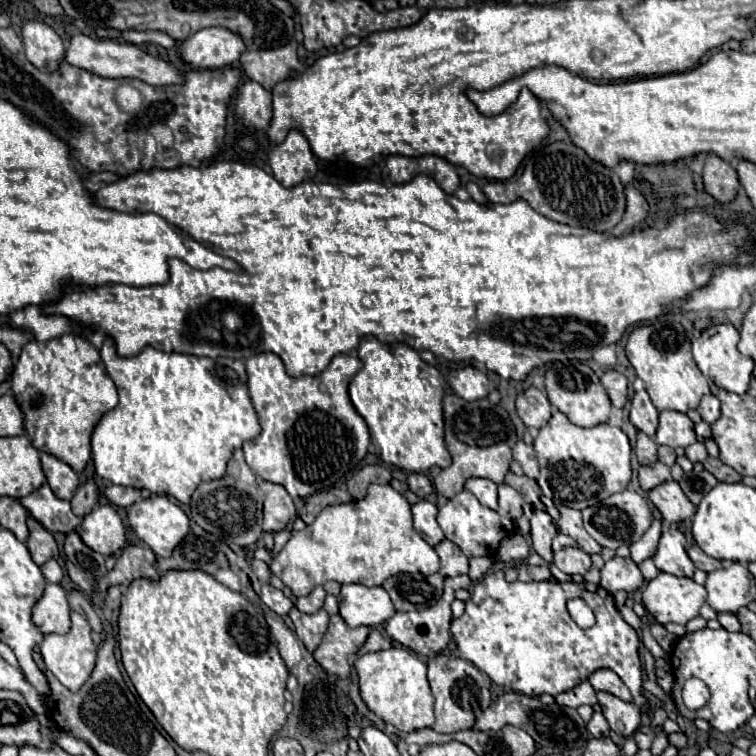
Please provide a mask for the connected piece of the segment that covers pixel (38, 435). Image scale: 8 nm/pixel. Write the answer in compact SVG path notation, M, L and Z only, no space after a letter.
M63 334L59 340L49 340L49 342L45 342L45 344L41 344L41 342L29 342L29 344L25 344L25 348L21 350L21 356L19 356L17 364L15 364L11 390L13 390L15 402L19 404L19 408L21 408L21 412L23 412L23 428L25 428L27 436L31 438L31 444L33 444L39 452L59 456L59 460L63 460L65 464L71 464L71 468L73 468L75 472L81 472L81 470L85 468L85 464L89 462L89 458L91 458L91 446L89 446L89 442L91 442L91 432L93 432L95 424L99 422L99 418L101 418L103 412L107 412L107 410L111 410L111 408L117 406L117 390L115 390L115 384L113 384L113 380L107 376L105 364L103 364L103 360L101 360L99 352L97 352L97 350L93 348L93 344L89 342L89 338L87 338L87 336L81 336L81 334Z

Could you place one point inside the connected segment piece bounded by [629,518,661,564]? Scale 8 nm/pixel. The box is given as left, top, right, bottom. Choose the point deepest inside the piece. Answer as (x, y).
(646, 546)

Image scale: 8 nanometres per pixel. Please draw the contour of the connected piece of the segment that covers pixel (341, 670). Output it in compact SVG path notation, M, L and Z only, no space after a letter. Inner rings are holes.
M335 614L331 616L329 628L319 648L313 652L313 656L327 674L337 678L349 678L351 666L347 662L347 656L357 652L357 648L367 640L369 632L371 628L367 626L357 626L357 628L347 626L343 618Z

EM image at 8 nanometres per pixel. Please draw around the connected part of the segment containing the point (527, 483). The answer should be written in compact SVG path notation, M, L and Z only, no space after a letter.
M509 472L509 474L505 476L505 482L507 482L509 486L513 486L519 494L522 494L524 501L529 504L534 506L540 502L541 489L535 480L527 478L527 476L517 476L517 474Z

